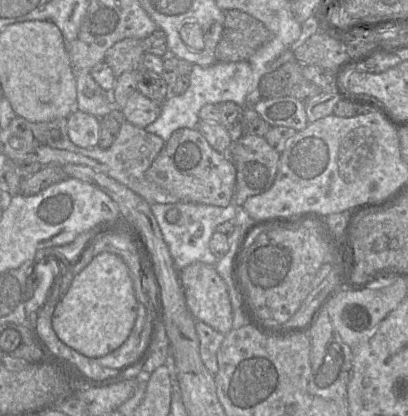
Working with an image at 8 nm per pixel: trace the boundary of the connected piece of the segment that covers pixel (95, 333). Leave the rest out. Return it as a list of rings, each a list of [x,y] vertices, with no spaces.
[[[102,252],[73,279],[54,310],[52,328],[70,348],[86,357],[99,358],[127,340],[136,317],[137,300],[128,266],[120,256]]]

